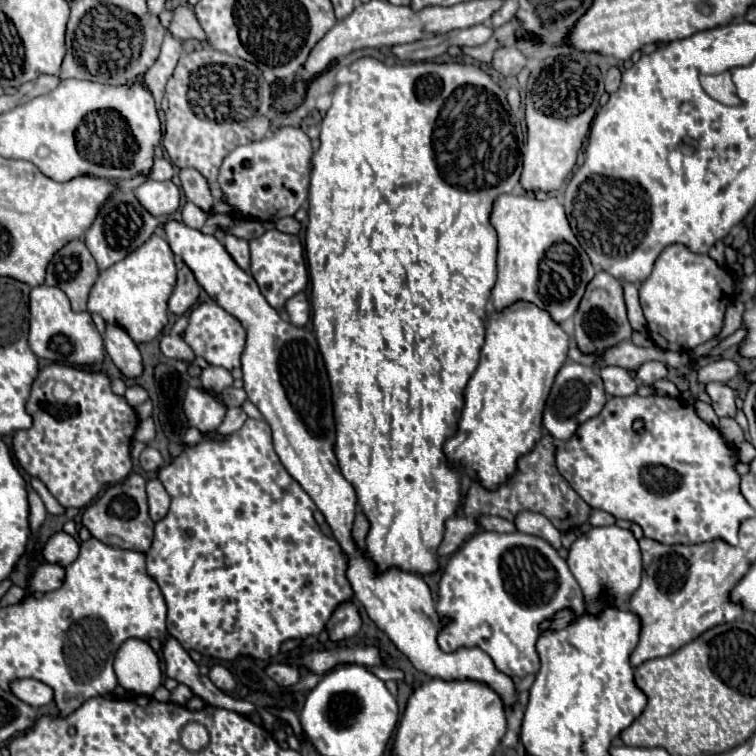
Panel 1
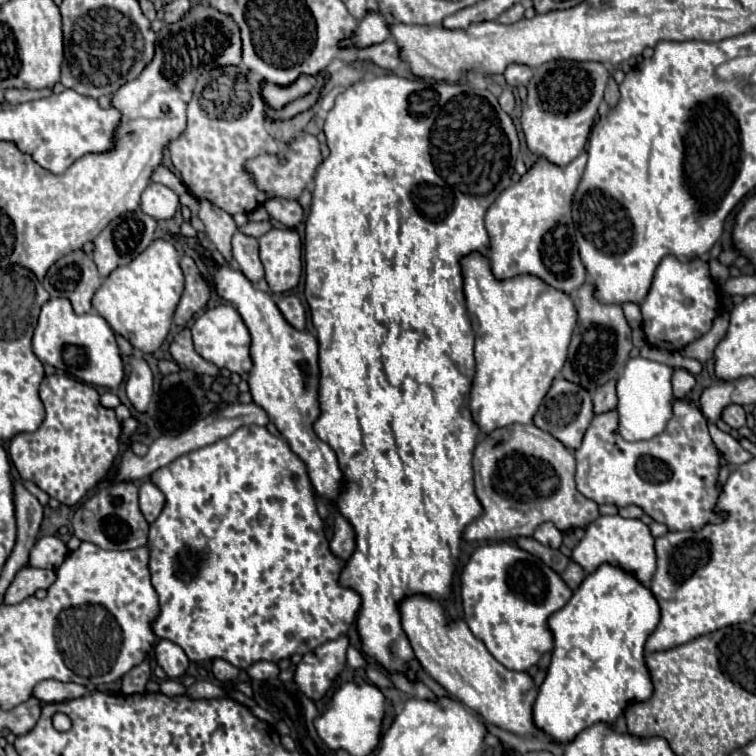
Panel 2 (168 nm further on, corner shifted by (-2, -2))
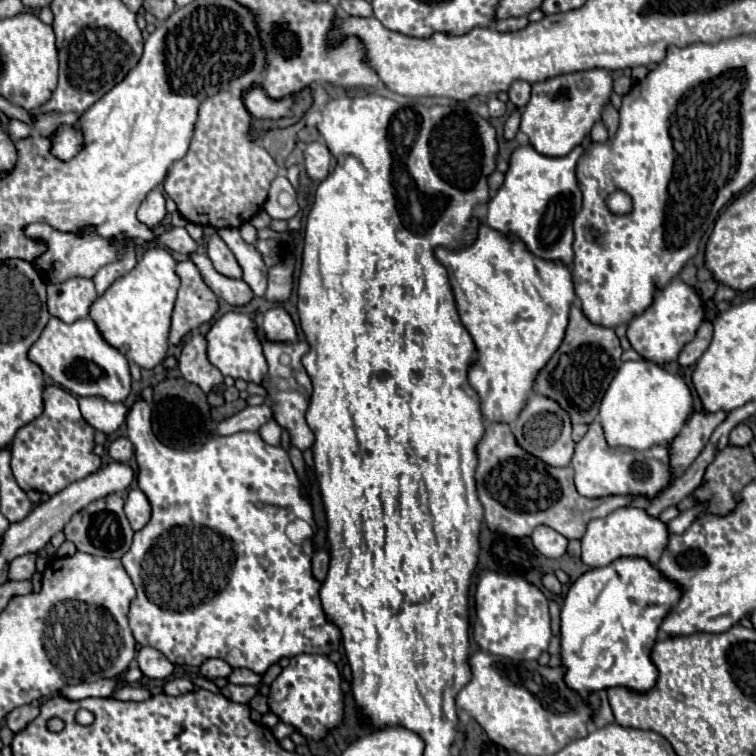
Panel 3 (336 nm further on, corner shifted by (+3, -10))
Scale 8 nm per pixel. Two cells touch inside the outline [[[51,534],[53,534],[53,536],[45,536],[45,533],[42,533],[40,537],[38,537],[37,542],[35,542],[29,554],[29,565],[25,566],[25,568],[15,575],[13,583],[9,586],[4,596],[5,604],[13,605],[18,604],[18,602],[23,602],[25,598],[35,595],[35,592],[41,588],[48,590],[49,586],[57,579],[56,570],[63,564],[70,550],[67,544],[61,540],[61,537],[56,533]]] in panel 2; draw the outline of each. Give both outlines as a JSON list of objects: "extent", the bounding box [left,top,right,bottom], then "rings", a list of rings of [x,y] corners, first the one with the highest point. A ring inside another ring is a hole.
[{"extent":[29,533,70,571],"rings":[[[42,533],[38,537],[29,554],[29,565],[56,571],[63,564],[70,550],[61,537],[56,533],[51,534],[53,536],[45,536],[45,533]]]},{"extent":[4,565,56,605],"rings":[[[33,565],[25,566],[15,575],[13,583],[4,596],[4,603],[13,605],[23,602],[25,598],[35,595],[35,592],[41,588],[48,590],[56,579],[54,570],[34,568]]]}]

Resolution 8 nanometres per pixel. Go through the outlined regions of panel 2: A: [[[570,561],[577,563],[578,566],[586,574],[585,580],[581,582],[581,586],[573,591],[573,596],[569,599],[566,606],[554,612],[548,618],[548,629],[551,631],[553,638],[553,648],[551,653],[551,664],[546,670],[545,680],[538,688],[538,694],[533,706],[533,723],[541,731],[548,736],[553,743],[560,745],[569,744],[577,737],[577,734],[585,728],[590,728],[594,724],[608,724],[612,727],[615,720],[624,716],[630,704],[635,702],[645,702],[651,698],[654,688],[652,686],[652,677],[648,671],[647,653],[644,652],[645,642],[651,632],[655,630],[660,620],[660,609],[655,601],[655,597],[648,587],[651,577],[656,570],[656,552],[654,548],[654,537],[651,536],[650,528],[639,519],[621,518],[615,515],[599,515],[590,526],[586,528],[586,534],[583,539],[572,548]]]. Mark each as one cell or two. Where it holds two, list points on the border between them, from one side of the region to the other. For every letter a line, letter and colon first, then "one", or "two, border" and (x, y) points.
A: two, border (586, 575), (602, 563), (610, 563), (630, 573), (647, 587)

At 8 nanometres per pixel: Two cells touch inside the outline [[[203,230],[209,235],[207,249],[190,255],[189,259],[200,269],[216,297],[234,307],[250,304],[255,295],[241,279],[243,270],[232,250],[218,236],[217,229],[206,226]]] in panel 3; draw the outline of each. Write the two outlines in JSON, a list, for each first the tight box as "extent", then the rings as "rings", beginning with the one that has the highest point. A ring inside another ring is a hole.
[{"extent":[203,226,243,279],"rings":[[[206,226],[203,230],[209,235],[208,246],[204,253],[210,258],[215,270],[227,278],[241,279],[243,270],[240,263],[236,260],[232,250],[218,236],[217,229]]]},{"extent":[189,251,255,307],"rings":[[[204,251],[190,255],[189,259],[200,269],[204,281],[214,291],[216,297],[225,300],[230,306],[234,307],[250,304],[255,295],[244,280],[222,276],[215,270],[210,258]]]}]

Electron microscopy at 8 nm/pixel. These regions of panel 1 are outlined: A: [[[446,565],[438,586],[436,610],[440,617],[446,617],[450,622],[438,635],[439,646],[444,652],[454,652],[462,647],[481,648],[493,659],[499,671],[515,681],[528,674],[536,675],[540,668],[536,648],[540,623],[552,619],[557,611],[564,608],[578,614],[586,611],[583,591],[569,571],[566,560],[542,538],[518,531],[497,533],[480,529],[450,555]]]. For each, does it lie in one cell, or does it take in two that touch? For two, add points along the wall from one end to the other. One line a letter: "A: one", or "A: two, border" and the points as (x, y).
A: one

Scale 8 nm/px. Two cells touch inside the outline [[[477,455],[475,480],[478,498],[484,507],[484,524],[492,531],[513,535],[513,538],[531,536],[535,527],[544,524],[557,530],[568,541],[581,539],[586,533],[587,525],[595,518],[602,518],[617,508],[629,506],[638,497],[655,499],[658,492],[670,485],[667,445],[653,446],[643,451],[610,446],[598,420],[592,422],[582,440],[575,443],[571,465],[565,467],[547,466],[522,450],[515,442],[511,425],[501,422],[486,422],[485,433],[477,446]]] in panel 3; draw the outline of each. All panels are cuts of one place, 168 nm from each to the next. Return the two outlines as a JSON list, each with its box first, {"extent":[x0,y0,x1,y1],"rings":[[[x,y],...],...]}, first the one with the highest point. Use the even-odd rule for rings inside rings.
[{"extent":[571,420,670,499],"rings":[[[598,420],[592,422],[582,440],[575,443],[571,468],[578,493],[585,498],[632,494],[655,499],[658,492],[670,485],[667,445],[653,446],[643,451],[610,446]]]},{"extent":[475,422,638,541],"rings":[[[486,422],[485,433],[477,446],[478,466],[475,472],[478,498],[484,507],[484,524],[513,538],[531,536],[541,524],[557,530],[568,541],[581,539],[587,525],[617,508],[629,506],[638,495],[612,495],[585,498],[575,486],[573,468],[547,466],[522,450],[515,442],[511,425]]]}]

